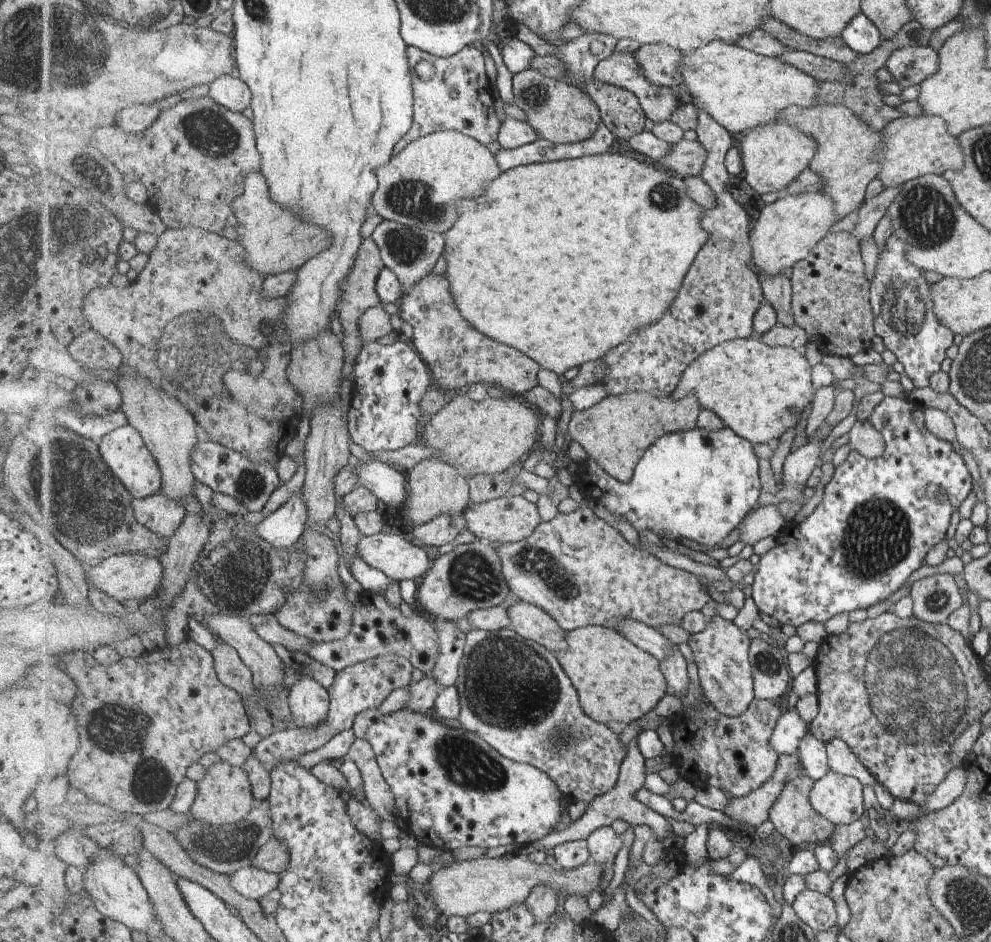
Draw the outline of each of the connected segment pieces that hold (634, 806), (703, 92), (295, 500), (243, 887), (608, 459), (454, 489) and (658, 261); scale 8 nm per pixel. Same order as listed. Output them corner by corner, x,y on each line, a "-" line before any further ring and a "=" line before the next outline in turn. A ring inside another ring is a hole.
635,740
631,742
629,748
628,756
620,766
620,778
611,791
593,799
592,802
588,804
589,807
575,822
571,822
565,828
563,827
562,830
553,830
545,838
525,846
522,854
527,855
531,854
531,852
553,850
555,847
568,843
569,841
578,841
581,839
587,841
596,830
599,830
601,827
611,827
612,824
618,820
628,822
632,827
646,824
653,830
653,836
659,840
663,840
663,838
667,838
669,834
673,833
673,828
671,824
669,824
667,817
649,808
646,804
641,803
636,797
636,792
645,786
647,759
642,755
=
714,40
703,48
688,52
682,58
684,83
694,97
695,106
709,111
729,132
745,135
745,132
763,125
781,122
782,115
789,107
815,107
818,104
822,82
814,76
799,70
796,66
781,60
778,56
762,55
743,48
737,43
726,40
=
303,490
295,493
283,506
256,526
256,531
272,545
284,549
302,539
308,522
308,506
=
255,865
243,867
233,872
232,886
249,899
261,900
279,888
280,873
272,873
=
629,391
609,395
591,408
574,411
568,424
568,438
583,445
589,457
595,457
606,471
628,483
642,456
662,436
698,427
703,406
693,393
681,400
672,395
655,396
653,392
=
427,457
419,461
407,475
407,479
408,499
402,512
415,527
444,514
455,516
463,513
472,504
469,480
463,478
457,467
439,457
=
612,150
612,152
595,156
584,156
578,159
565,159
562,161
551,161
548,163
531,163
521,166
516,166
508,171
503,171
499,178
496,178
488,191
483,195
475,199
465,199
461,202
460,218
452,229
447,232
446,235
446,250
445,260
447,262
446,274
450,280
450,288
453,299
456,300
460,311
464,314
464,317
475,327
478,328
485,336
489,336
493,340
500,343
521,349
521,352
530,356
533,360
536,360
542,368
549,369
555,372
558,376
565,374
567,370
571,368
579,368
582,364
589,361
600,361
612,348
617,348
620,344
623,344
634,332
640,331
642,328
649,325
658,323
665,313
672,307
672,304
676,302
676,298
680,295
681,286
683,286
683,280
688,275
689,269
695,264
697,255
701,252
701,249
708,243
710,234
709,231
702,225
702,215
706,211
696,200
689,196
688,186
684,181
685,178
661,168
657,168
656,165
646,164
645,160
639,160
639,158
633,158
633,156
627,156
627,154
619,154
618,151

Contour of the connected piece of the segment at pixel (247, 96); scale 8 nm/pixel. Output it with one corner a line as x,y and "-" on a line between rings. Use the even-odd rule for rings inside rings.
224,76
212,82
209,95
214,98
214,105
230,108
236,113
252,106
251,87
240,76

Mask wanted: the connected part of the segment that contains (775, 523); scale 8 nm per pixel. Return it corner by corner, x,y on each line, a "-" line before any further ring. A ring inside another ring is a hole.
776,504
760,506
739,526
739,540
753,545
767,536
778,539
787,523

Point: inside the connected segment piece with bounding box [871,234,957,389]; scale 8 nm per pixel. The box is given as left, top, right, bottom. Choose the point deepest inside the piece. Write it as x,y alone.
901,301

